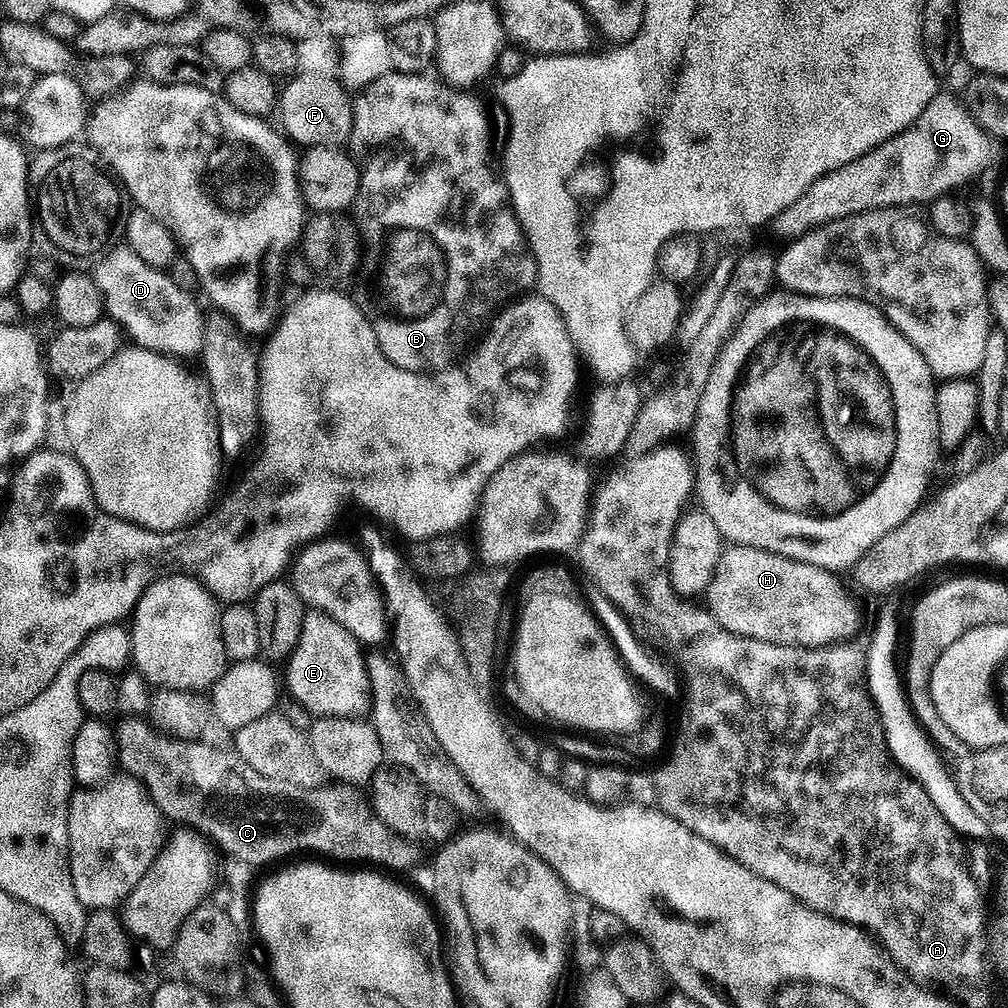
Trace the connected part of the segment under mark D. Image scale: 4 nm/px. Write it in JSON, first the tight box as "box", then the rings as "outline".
{"box":[90,246,205,358],"outline":[[[116,246],[95,264],[90,275],[104,299],[107,319],[118,324],[135,347],[173,358],[199,357],[204,348],[205,313],[200,313],[197,297],[177,286],[165,269],[146,266],[134,250]]]}

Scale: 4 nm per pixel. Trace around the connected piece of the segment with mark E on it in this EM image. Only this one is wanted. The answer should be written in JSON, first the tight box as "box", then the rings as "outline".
{"box":[286,611,372,717],"outline":[[[305,611],[302,634],[298,638],[296,649],[286,660],[286,664],[288,664],[287,691],[298,702],[302,702],[302,706],[306,706],[306,710],[310,710],[313,717],[359,717],[361,714],[367,713],[372,706],[372,691],[368,685],[364,658],[365,653],[362,651],[360,641],[354,639],[350,630],[346,630],[346,626],[338,626],[338,622],[334,622],[334,618],[330,618],[325,612]]]}

